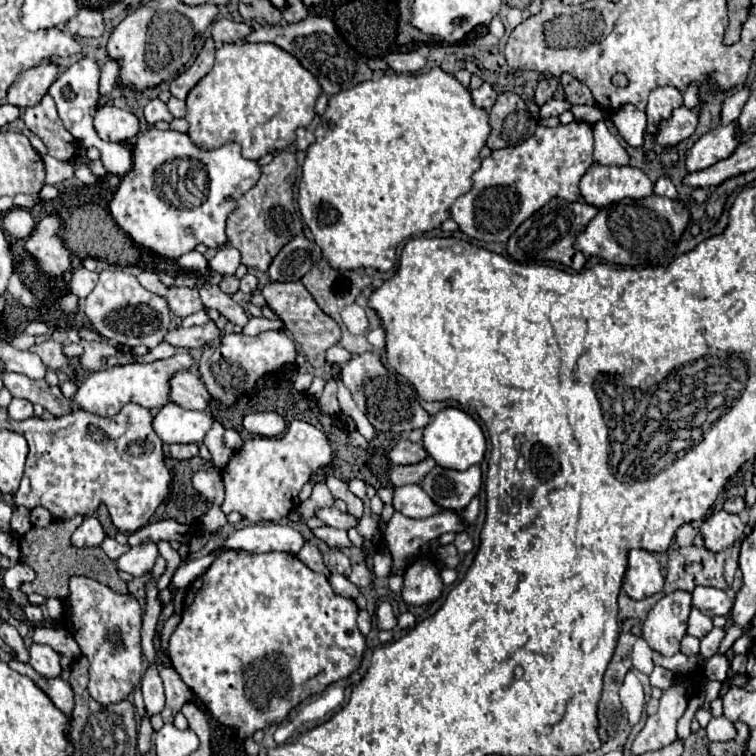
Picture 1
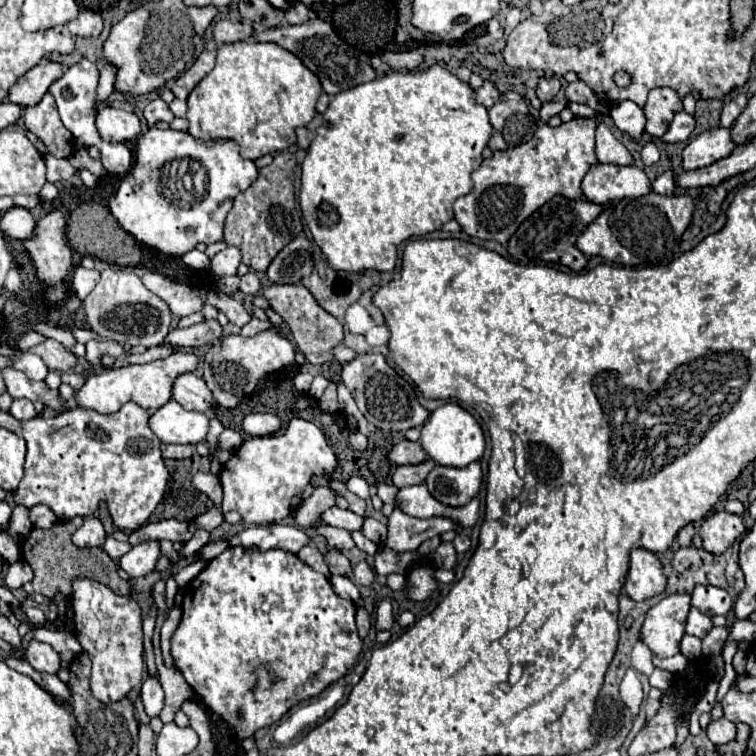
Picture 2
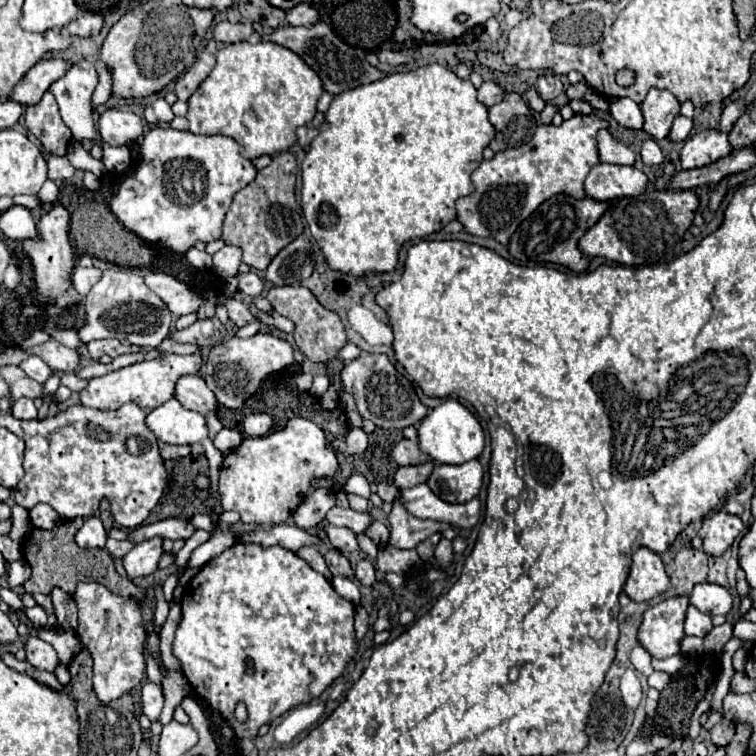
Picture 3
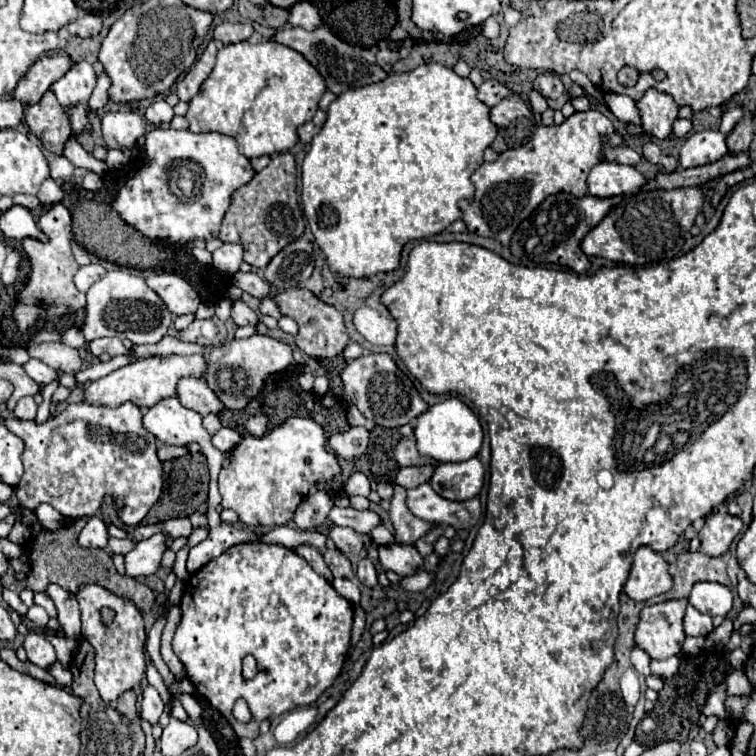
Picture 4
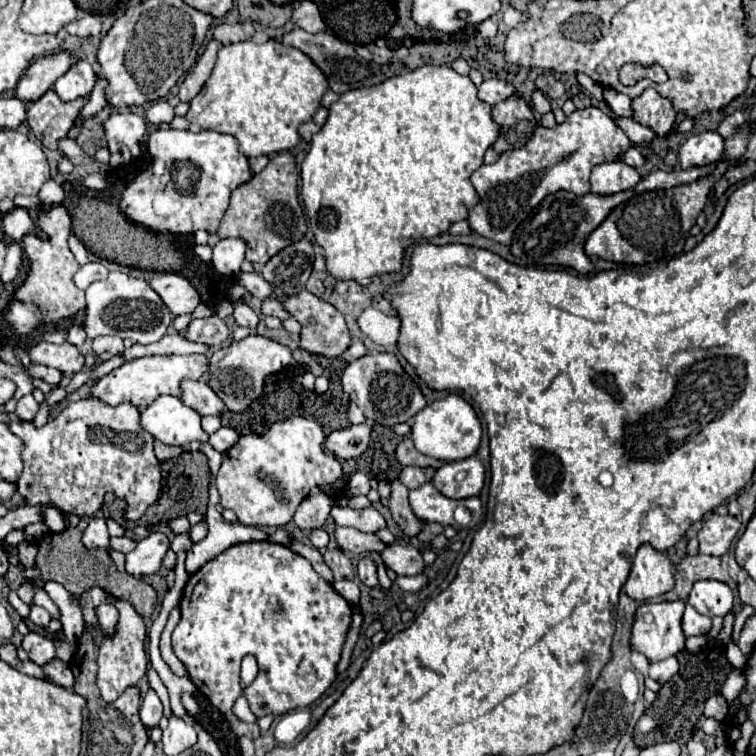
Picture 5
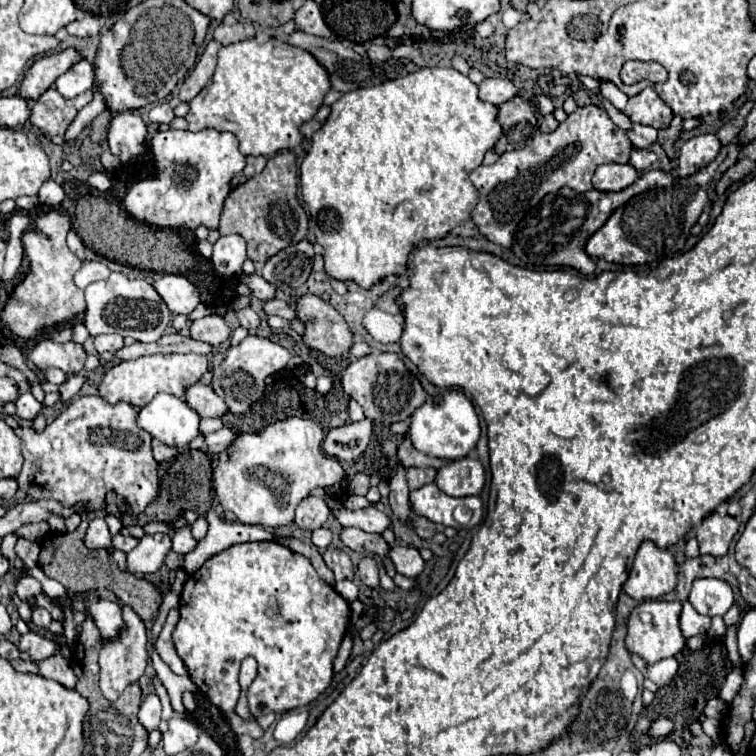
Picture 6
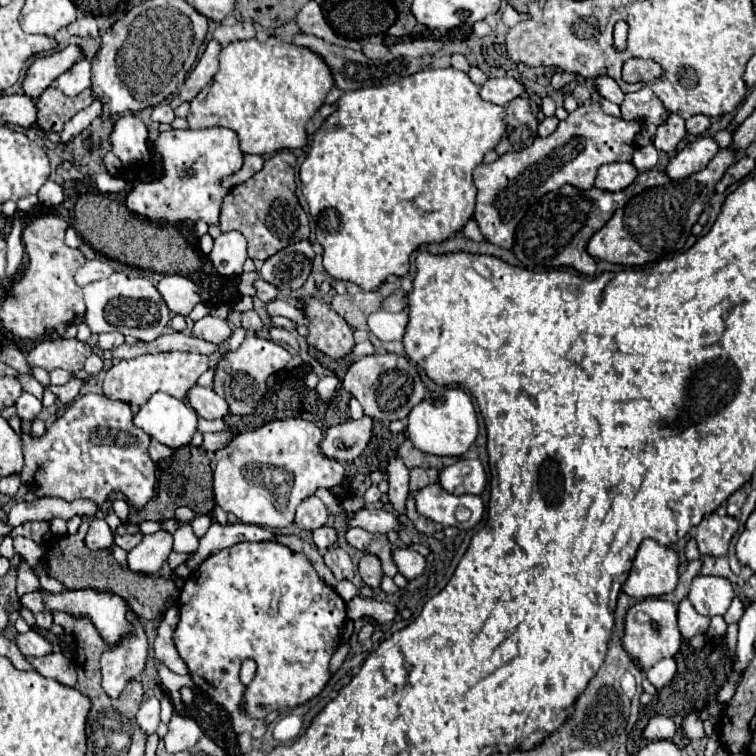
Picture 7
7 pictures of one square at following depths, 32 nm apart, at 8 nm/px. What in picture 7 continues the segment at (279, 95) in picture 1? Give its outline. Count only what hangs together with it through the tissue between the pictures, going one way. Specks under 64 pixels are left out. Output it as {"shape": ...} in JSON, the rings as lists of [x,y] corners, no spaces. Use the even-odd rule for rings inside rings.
{"shape":[[[270,36],[266,42],[258,42],[256,38],[240,40],[220,50],[220,68],[212,84],[206,86],[190,102],[190,112],[186,120],[192,130],[202,130],[202,128],[212,128],[212,126],[228,128],[238,134],[240,150],[244,154],[268,156],[284,148],[294,150],[306,144],[308,136],[304,132],[304,126],[324,104],[324,98],[332,88],[334,84],[332,84],[332,74],[328,72],[328,66],[312,50],[282,42],[274,36]]]}

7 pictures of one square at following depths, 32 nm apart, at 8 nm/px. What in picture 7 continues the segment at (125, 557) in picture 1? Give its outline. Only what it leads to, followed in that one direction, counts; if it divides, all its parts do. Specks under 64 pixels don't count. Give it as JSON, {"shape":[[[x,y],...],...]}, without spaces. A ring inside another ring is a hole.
{"shape":[[[156,532],[142,538],[142,542],[128,552],[128,568],[138,574],[156,574],[172,552],[172,534]]]}

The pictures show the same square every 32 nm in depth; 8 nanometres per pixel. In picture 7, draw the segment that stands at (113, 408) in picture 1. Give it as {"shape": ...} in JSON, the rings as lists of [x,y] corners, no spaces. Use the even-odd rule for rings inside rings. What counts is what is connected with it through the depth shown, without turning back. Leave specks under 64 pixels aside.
{"shape":[[[144,354],[132,360],[116,362],[104,378],[102,394],[110,400],[120,400],[130,406],[144,406],[152,394],[164,392],[174,398],[184,398],[188,388],[210,368],[208,356],[202,354]]]}

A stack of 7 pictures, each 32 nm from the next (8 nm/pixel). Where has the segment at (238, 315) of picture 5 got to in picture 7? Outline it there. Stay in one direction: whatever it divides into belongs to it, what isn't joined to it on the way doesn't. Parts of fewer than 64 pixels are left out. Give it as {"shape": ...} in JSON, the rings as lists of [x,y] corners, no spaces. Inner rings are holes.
{"shape":[[[246,310],[246,312],[242,312],[242,326],[250,334],[254,334],[254,332],[258,332],[262,328],[262,320],[260,320],[260,316],[254,310]]]}

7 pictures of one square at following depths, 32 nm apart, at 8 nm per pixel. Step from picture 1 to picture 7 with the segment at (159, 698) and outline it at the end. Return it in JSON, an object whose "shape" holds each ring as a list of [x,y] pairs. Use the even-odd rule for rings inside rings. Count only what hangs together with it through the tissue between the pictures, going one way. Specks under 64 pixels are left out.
{"shape":[[[156,696],[142,702],[142,706],[140,706],[138,714],[136,714],[136,722],[140,724],[140,728],[146,734],[152,734],[152,732],[158,730],[158,724],[160,724],[160,700]]]}

